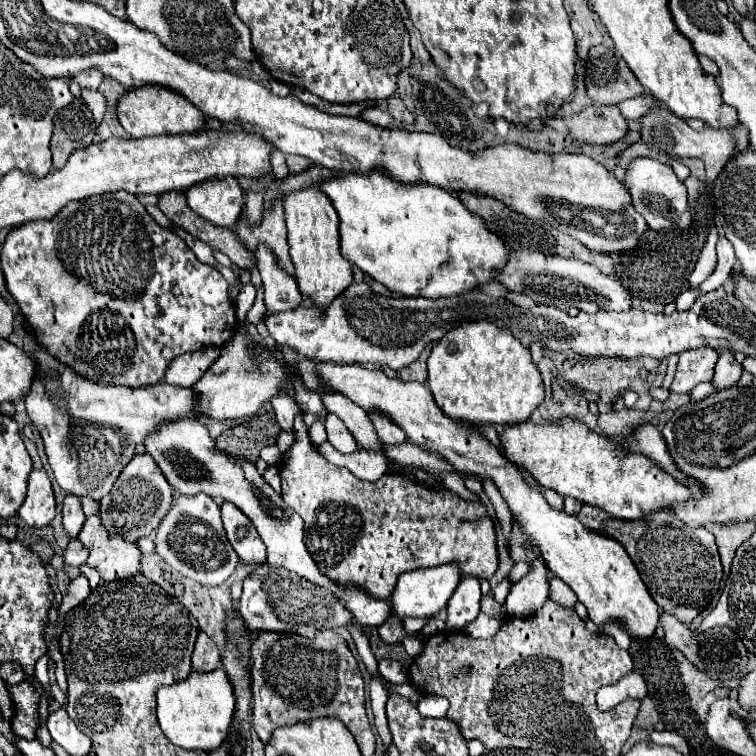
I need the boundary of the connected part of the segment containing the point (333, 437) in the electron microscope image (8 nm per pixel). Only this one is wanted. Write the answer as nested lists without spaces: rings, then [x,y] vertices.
[[[328,414],[326,420],[324,420],[324,424],[326,424],[326,432],[328,432],[328,442],[336,450],[340,450],[340,452],[346,454],[346,452],[356,452],[360,448],[356,444],[356,438],[348,432],[346,424],[336,414]]]

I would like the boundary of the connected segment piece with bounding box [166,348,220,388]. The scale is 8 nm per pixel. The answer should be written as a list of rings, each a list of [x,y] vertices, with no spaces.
[[[200,348],[196,352],[178,356],[172,360],[166,372],[166,382],[172,382],[174,386],[190,388],[192,382],[200,378],[218,356],[220,356],[220,348]]]

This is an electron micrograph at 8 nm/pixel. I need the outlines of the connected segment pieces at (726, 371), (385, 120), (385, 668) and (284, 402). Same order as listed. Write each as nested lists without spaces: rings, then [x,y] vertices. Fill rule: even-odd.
[[[722,350],[720,356],[718,356],[718,362],[716,362],[716,370],[714,370],[714,386],[716,390],[722,390],[722,388],[730,388],[738,382],[742,374],[742,366],[736,362],[734,358],[734,352],[728,352],[728,350]]]
[[[380,106],[366,108],[360,118],[366,118],[366,122],[376,124],[376,126],[382,126],[382,128],[390,128],[390,124],[392,124],[392,116],[384,108],[380,108]]]
[[[380,660],[380,674],[384,674],[384,678],[392,684],[406,684],[408,682],[408,676],[406,676],[402,662]]]
[[[276,396],[276,400],[272,400],[272,408],[276,412],[276,420],[280,430],[288,430],[292,428],[294,416],[298,414],[298,404],[294,402],[292,396]]]

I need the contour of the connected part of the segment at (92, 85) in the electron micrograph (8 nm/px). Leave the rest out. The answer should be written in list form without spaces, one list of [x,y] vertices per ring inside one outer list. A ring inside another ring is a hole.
[[[96,68],[94,70],[88,70],[88,72],[80,72],[76,76],[76,82],[80,86],[84,86],[84,88],[90,88],[90,90],[96,90],[102,80],[104,80],[104,74],[100,70],[96,70]]]

